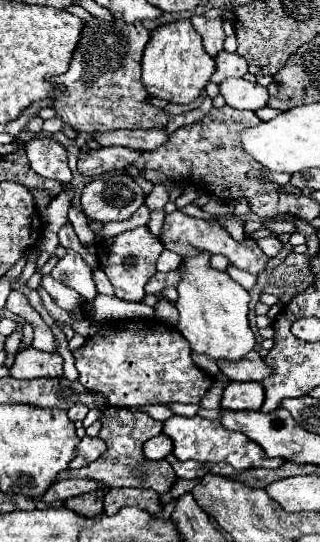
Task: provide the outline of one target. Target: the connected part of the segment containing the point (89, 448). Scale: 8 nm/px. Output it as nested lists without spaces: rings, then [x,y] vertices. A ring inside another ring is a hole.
[[[85,436],[81,442],[79,442],[79,454],[71,460],[71,464],[69,464],[69,468],[83,468],[83,466],[87,466],[87,464],[91,464],[91,462],[95,462],[103,452],[105,452],[105,442],[101,440],[101,438],[89,438],[89,436]]]

